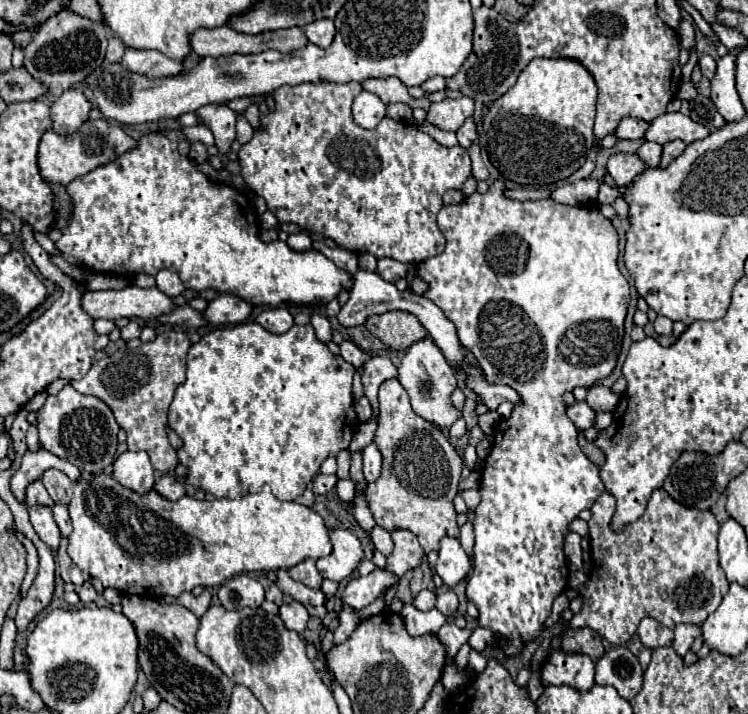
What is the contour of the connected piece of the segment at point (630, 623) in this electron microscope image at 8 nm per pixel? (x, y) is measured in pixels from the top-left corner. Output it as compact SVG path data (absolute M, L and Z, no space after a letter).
M656 488L648 500L646 512L632 524L626 524L620 532L616 532L610 522L616 512L616 498L610 492L602 492L594 506L590 508L592 518L588 522L590 528L590 546L592 546L592 560L594 572L588 578L582 590L582 610L574 614L570 620L570 628L592 628L602 638L606 638L614 646L624 646L638 630L638 624L650 616L660 624L674 628L680 622L702 624L722 602L724 594L728 592L728 580L724 570L718 562L716 550L716 536L718 536L718 522L710 510L686 508L684 504L676 502L664 488Z

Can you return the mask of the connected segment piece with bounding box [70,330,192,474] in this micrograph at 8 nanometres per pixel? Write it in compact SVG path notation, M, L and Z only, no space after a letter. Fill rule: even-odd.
M166 330L154 342L142 344L136 350L118 350L108 358L92 362L92 368L82 380L70 382L78 392L104 400L114 412L118 426L128 434L128 450L148 452L152 466L162 474L174 474L178 466L178 456L168 442L166 426L172 396L186 380L186 354L190 346L192 342L184 332Z

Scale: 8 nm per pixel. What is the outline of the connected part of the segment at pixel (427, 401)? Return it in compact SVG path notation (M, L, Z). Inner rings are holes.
M420 340L416 342L408 352L406 356L402 358L400 366L398 366L398 382L404 386L404 390L408 392L410 396L410 404L412 404L412 410L428 420L428 422L434 422L440 430L448 432L450 426L462 416L458 408L454 408L450 396L452 392L456 390L456 376L454 376L454 370L450 368L450 364L446 362L444 354L440 352L440 348L432 342L432 340Z

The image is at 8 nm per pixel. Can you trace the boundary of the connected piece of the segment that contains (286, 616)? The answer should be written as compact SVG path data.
M296 600L280 606L280 618L282 618L282 622L284 622L284 626L286 626L288 630L294 630L294 632L304 632L304 630L306 630L308 612L306 612L306 608L304 608L300 602L296 602Z

